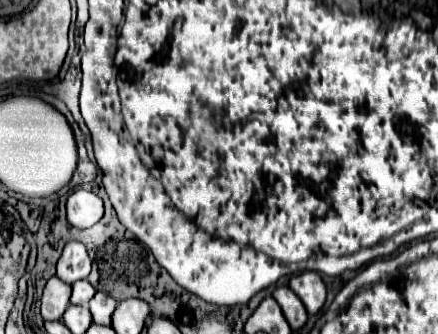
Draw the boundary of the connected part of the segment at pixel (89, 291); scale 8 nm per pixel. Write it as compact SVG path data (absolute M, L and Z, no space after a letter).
M79 280L73 284L73 296L71 304L87 304L95 294L95 288L87 280Z

